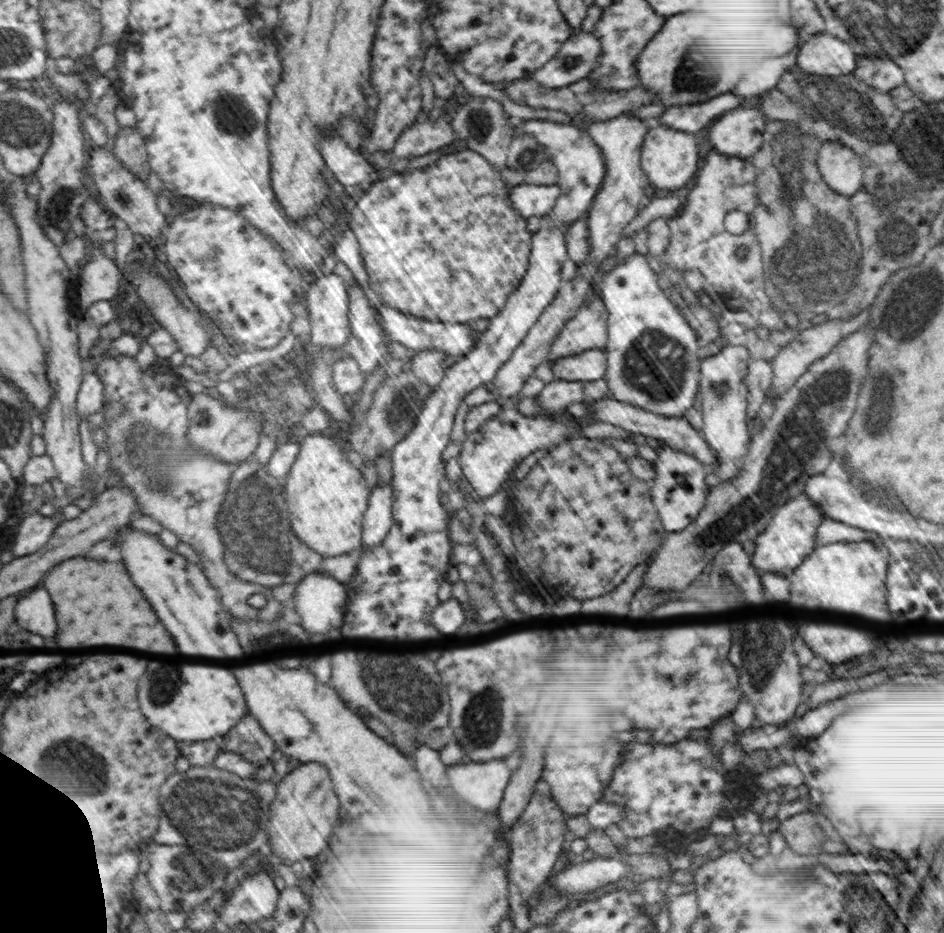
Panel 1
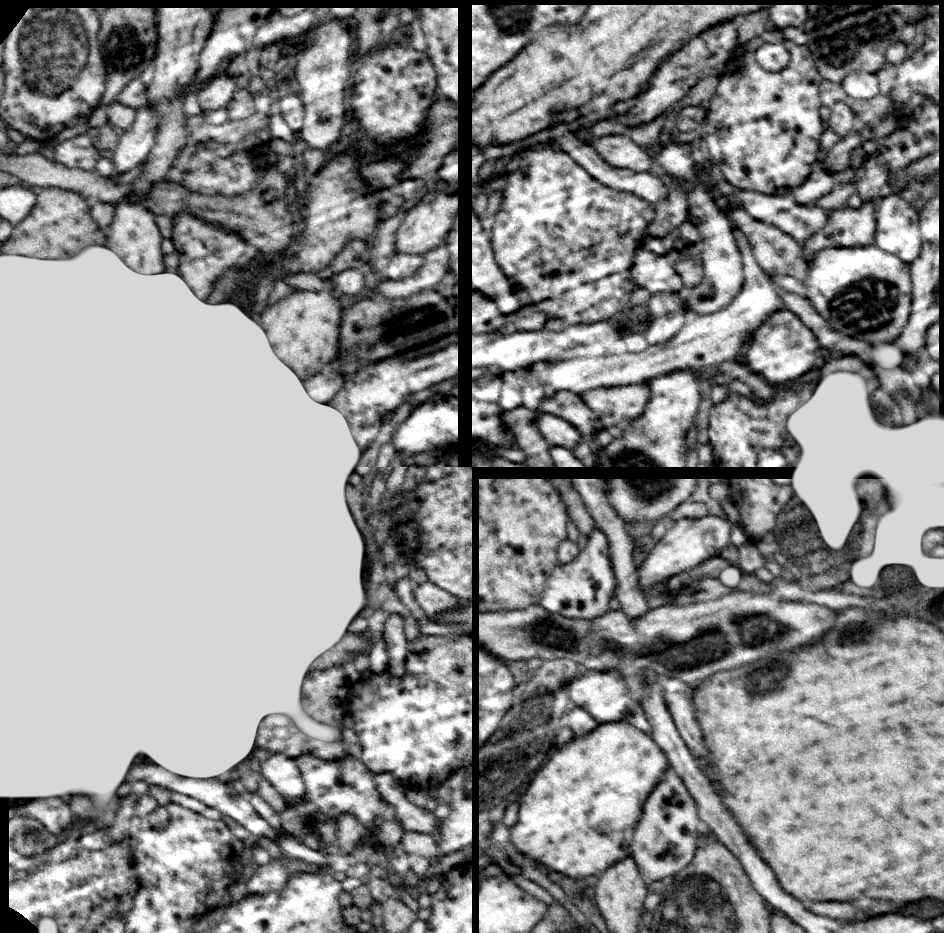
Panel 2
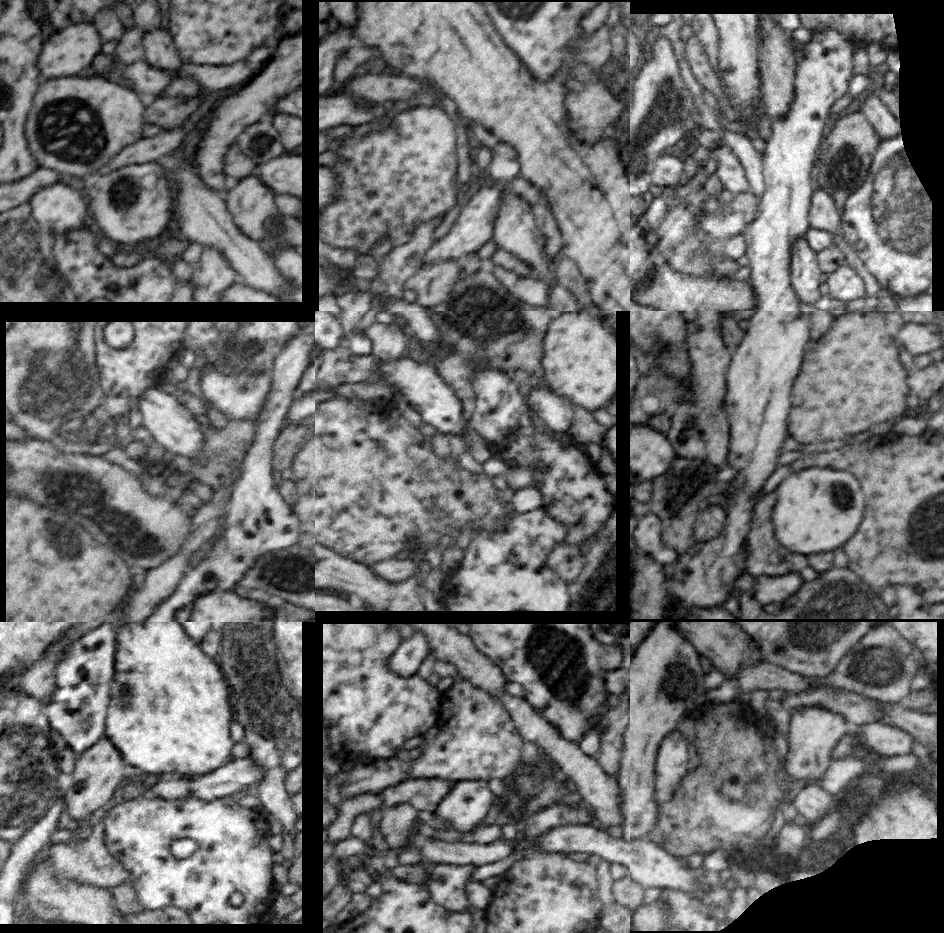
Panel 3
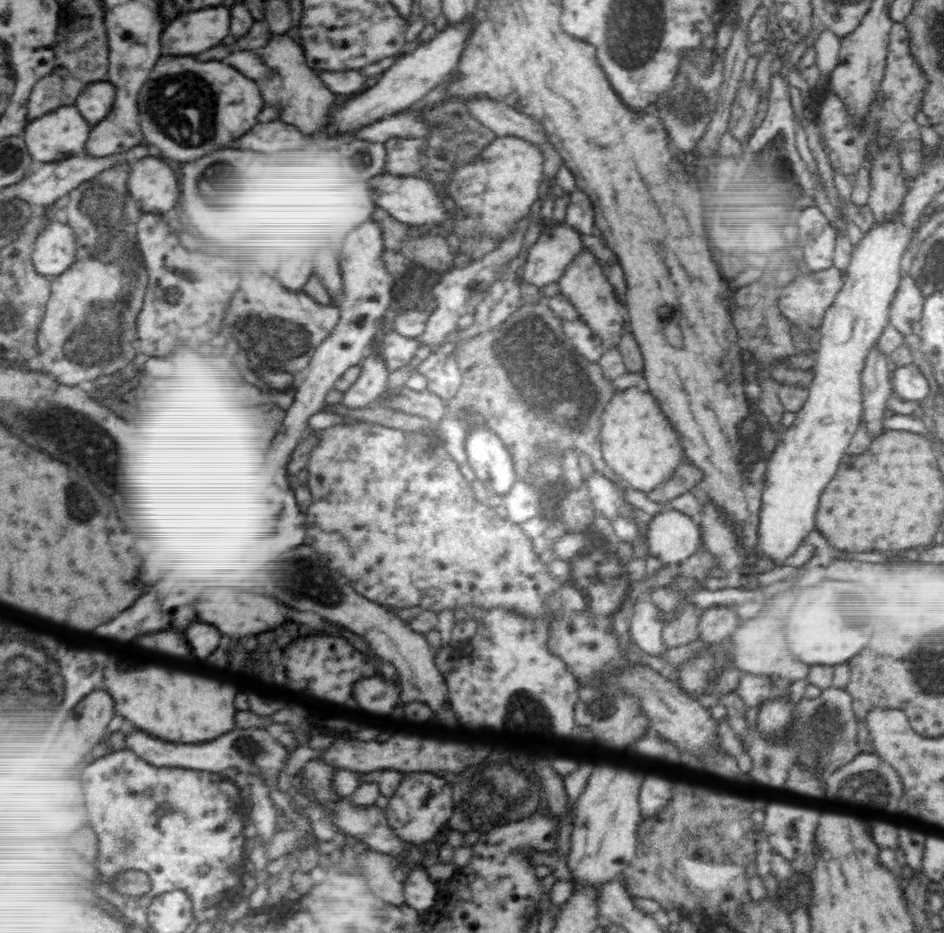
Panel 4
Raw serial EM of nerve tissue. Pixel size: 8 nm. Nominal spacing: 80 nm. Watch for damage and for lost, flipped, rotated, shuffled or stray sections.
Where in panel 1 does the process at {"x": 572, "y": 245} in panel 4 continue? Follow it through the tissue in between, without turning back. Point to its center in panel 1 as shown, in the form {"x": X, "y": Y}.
{"x": 421, "y": 335}

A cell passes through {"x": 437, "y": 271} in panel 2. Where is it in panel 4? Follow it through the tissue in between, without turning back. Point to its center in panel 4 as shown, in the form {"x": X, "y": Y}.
{"x": 583, "y": 340}

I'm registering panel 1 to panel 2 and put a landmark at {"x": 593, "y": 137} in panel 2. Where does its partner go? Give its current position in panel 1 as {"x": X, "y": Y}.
{"x": 383, "y": 148}

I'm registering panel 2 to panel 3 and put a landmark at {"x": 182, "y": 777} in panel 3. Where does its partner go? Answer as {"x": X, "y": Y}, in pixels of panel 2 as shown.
{"x": 540, "y": 873}

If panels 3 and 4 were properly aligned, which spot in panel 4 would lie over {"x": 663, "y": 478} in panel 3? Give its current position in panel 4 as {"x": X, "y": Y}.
{"x": 680, "y": 565}

